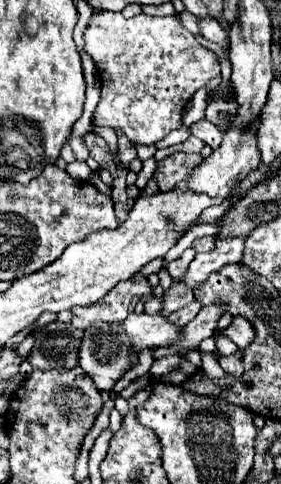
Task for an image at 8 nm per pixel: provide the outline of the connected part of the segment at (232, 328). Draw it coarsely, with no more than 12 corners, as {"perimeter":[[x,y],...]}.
{"perimeter":[[235,317],[221,331],[237,347],[247,347],[253,339],[253,325]]}

